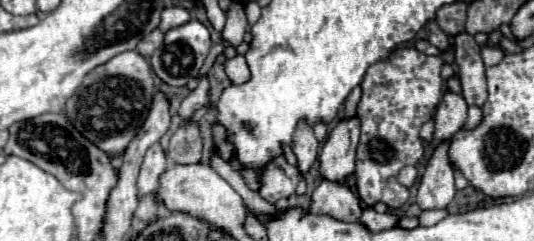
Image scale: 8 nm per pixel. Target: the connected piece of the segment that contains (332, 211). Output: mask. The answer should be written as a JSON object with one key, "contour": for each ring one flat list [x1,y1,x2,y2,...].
{"contour":[[322,180,320,186,312,192,312,204,308,212,328,214,342,222,358,222,362,214,362,206,346,184]]}

